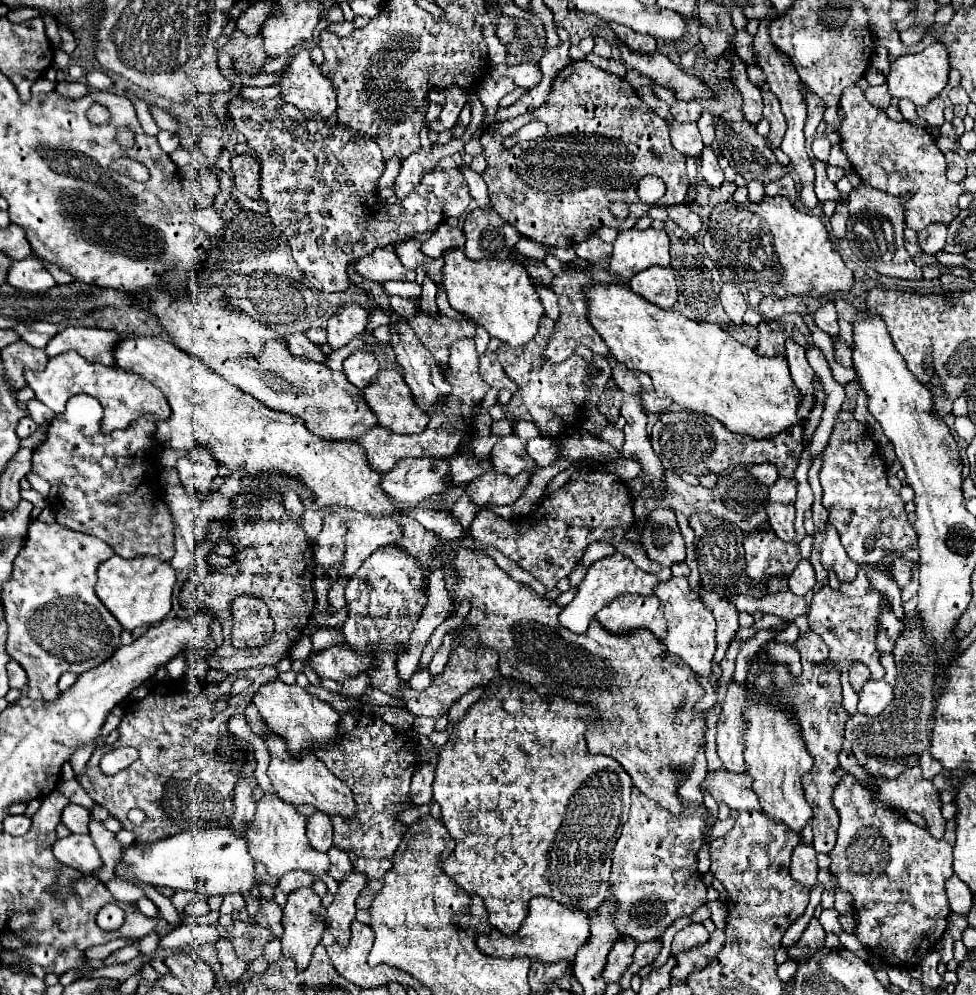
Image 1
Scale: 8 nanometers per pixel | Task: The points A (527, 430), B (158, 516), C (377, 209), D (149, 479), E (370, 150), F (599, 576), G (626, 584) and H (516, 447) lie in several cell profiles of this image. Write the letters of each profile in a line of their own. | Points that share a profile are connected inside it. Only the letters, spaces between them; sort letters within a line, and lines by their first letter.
A
B D
C E
F G
H

